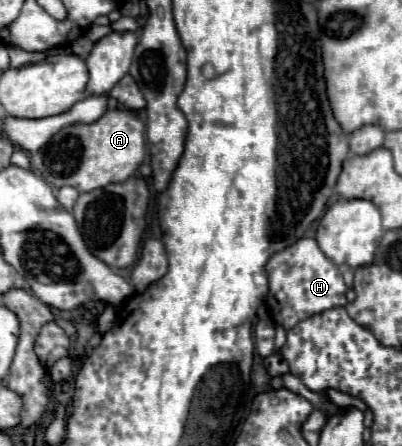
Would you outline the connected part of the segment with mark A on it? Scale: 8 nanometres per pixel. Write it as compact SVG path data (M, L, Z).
M107 111L103 119L91 125L69 125L59 131L45 147L31 153L31 167L53 187L75 187L77 191L93 191L109 183L121 183L131 177L145 157L145 125L133 111Z

